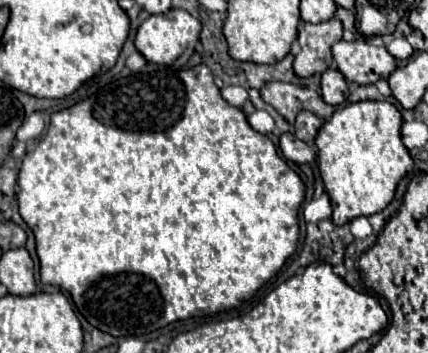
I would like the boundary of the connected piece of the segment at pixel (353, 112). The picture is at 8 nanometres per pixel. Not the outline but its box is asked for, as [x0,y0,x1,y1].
[316,102,412,224]

